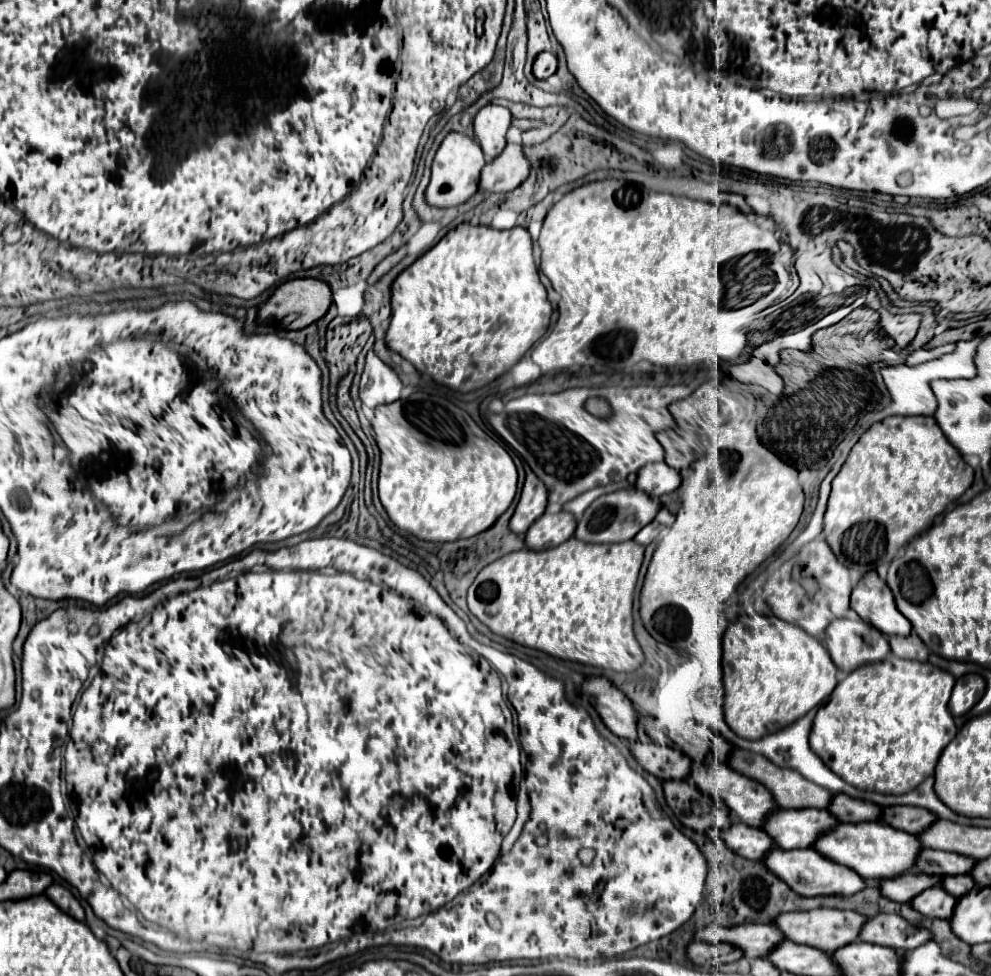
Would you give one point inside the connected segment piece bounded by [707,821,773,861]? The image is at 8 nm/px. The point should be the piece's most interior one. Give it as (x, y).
(750, 843)

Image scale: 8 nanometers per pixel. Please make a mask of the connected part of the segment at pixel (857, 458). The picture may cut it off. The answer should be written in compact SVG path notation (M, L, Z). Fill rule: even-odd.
M887 417L879 423L873 423L863 437L857 441L857 445L851 449L847 461L843 463L841 471L835 475L833 483L831 483L831 495L829 495L829 503L827 503L827 511L825 511L825 539L831 547L831 551L835 553L835 557L847 567L847 569L855 569L859 573L867 573L877 569L877 565L881 563L891 563L891 559L897 555L897 551L913 537L917 537L921 531L925 531L933 519L937 515L941 515L949 505L953 505L973 483L973 469L963 461L963 457L959 455L959 451L947 441L947 437L943 435L941 427L937 425L937 421L933 417Z

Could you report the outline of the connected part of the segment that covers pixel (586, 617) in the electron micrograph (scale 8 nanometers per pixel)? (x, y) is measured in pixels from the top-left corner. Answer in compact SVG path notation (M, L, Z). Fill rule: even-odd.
M575 537L549 551L529 551L527 547L513 551L479 571L467 593L469 611L485 623L495 635L511 639L519 645L539 649L557 659L579 661L585 665L635 671L643 663L643 651L633 635L633 589L643 561L643 545L623 541L613 545L593 545Z

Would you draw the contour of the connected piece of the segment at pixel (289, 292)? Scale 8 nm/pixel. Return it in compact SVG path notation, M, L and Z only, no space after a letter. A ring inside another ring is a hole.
M293 279L275 289L275 293L259 307L257 319L281 321L289 313L297 313L297 319L285 325L285 329L303 329L321 319L331 301L331 289L327 283L319 279Z

